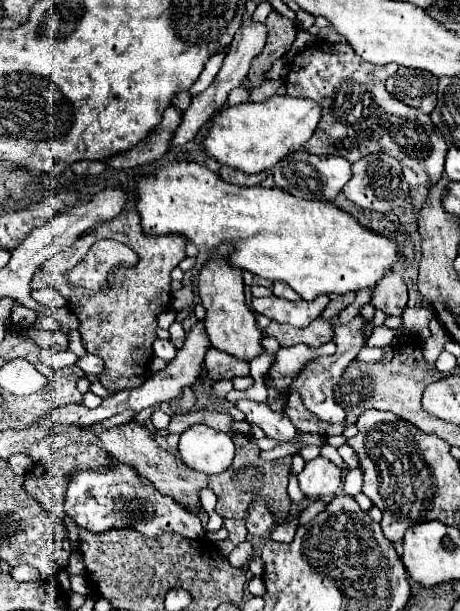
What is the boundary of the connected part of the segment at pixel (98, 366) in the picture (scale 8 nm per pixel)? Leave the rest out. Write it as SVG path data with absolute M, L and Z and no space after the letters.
M87 352L85 356L77 358L77 368L81 368L85 374L95 374L97 376L103 370L103 360L99 356Z

